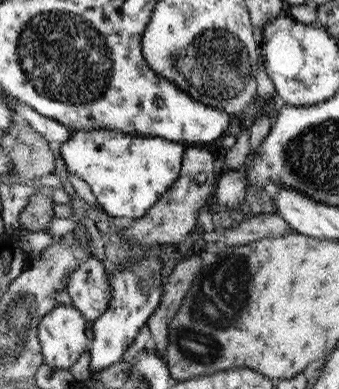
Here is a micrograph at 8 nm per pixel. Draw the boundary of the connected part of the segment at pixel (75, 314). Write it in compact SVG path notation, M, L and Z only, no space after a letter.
M57 303L39 323L37 336L43 362L53 370L68 369L85 352L85 318L77 307Z

